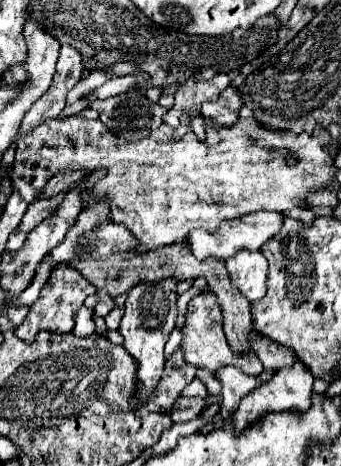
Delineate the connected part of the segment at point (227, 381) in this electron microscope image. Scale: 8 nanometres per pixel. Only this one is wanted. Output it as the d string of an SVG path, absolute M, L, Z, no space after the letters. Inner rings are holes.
M237 367L219 369L217 379L223 385L223 391L221 391L223 401L221 401L221 409L219 409L221 419L229 419L231 413L237 409L237 403L241 401L241 397L263 383L257 377L241 373Z

